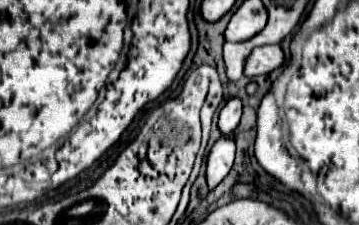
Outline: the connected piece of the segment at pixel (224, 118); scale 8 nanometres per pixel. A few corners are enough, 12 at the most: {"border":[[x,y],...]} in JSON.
{"border":[[230,98],[220,110],[220,134],[230,136],[242,116],[242,102]]}

